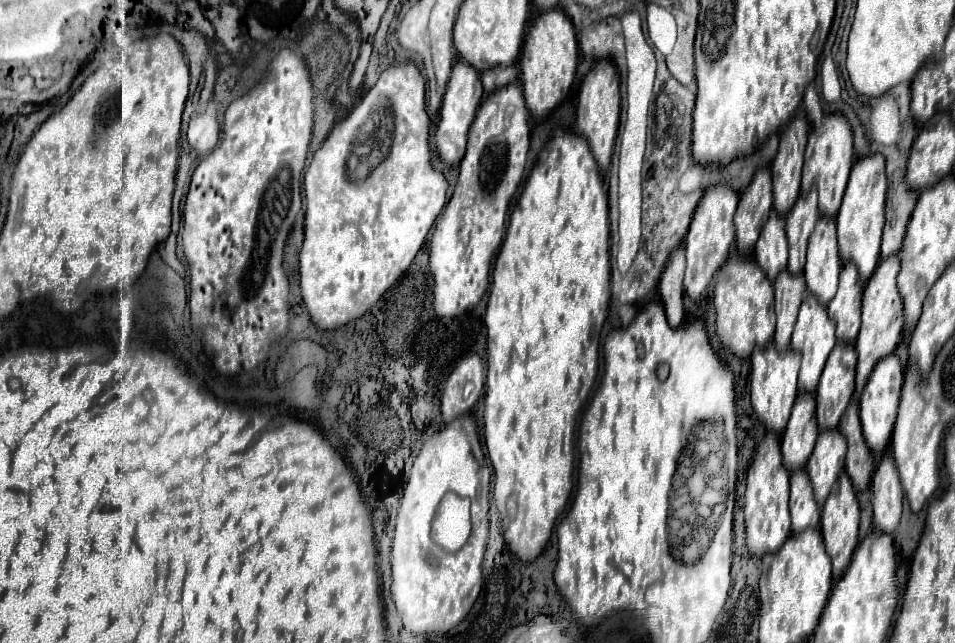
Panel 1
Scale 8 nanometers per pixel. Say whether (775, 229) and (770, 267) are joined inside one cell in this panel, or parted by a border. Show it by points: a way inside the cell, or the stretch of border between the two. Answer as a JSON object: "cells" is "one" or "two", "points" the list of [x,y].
{"cells":"one","points":[[772,254]]}

